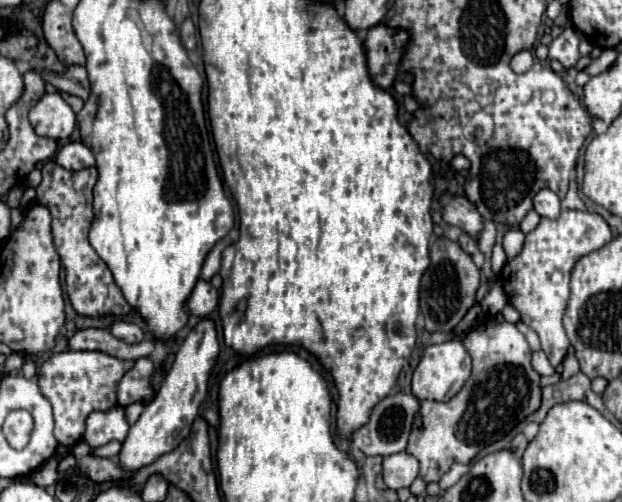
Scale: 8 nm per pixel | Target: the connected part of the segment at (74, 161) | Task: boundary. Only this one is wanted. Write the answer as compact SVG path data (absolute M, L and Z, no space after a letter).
M66 143L56 155L56 163L62 165L64 169L78 171L78 169L92 167L94 165L94 155L84 143Z

